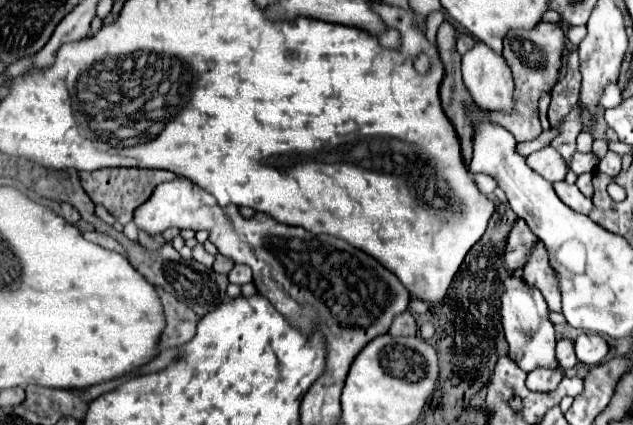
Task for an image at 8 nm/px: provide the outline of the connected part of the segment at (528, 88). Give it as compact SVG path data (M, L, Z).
M541 22L533 30L511 30L505 36L505 58L509 68L513 70L513 80L515 80L513 112L489 112L489 110L485 112L489 114L487 118L491 122L509 130L517 142L535 140L541 134L541 124L537 116L539 98L543 94L549 94L557 84L563 50L565 50L565 32L559 24L551 24L551 22Z

